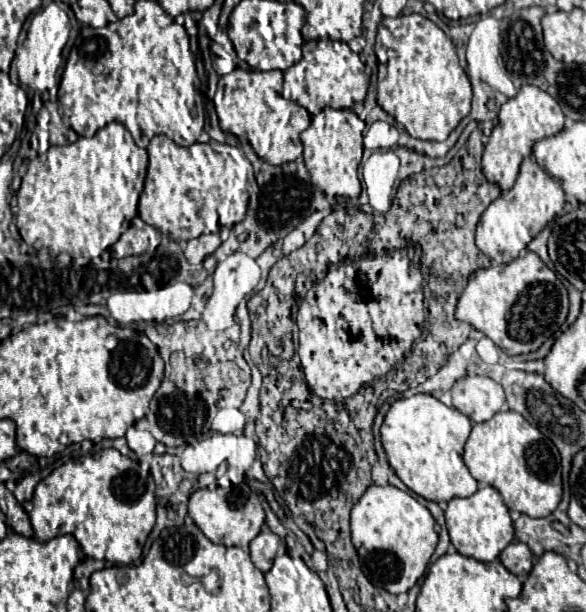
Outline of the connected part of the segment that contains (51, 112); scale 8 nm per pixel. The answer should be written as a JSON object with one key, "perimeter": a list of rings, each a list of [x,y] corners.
{"perimeter":[[[47,101],[38,113],[30,145],[39,154],[43,154],[52,145],[70,144],[75,142],[78,137],[76,132],[63,124],[58,111],[58,102]]]}

